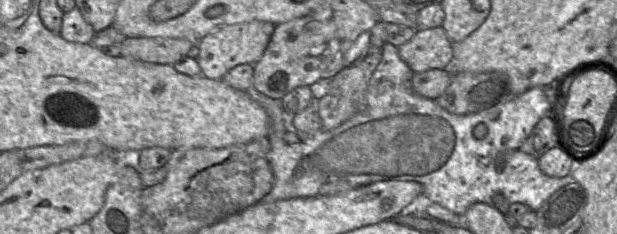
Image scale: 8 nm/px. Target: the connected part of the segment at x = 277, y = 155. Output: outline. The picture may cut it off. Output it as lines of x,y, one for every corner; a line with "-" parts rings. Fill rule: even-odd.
386,42
382,47
382,59
370,79
367,92
363,101
361,102
361,110
359,110
353,117
351,117
348,121
339,127
332,130
320,129
311,139
300,141
297,144
287,144
283,139
285,132
291,129
291,122
290,116
283,108
282,101
266,96
265,94
256,90
253,86
249,88
246,92
253,100
255,100
264,108
267,115
269,116
270,121
268,138
271,143
271,150
268,154
268,161
272,168
275,181
271,191
265,197
263,197
260,202
273,203
276,201
293,198
333,196
359,188
364,185
372,184
374,182
387,180
415,181
423,186
422,194
430,201
437,203
463,217
467,209
474,203
482,202
491,204
492,197
497,193
503,194
510,204
520,202
526,204
530,210
537,211
543,202
545,202
554,192
566,184
575,181
571,174
564,177
550,177
544,174
539,168
538,158
521,150
522,143
531,133
535,125
541,120
542,117
547,116
546,111
549,106
549,102
542,87
531,88
518,96
509,94
506,98
503,98
493,107
480,112
467,115
457,115
452,114
442,108
436,102
436,100
429,99
417,94
412,87
413,75
414,72
412,69
401,59
398,47

